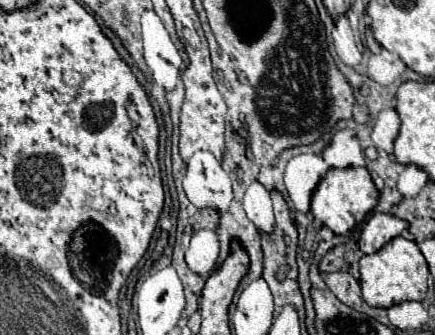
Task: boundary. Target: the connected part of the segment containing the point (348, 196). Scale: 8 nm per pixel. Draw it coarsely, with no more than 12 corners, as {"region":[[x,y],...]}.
{"region":[[366,167],[330,169],[310,213],[346,237],[376,207]]}

